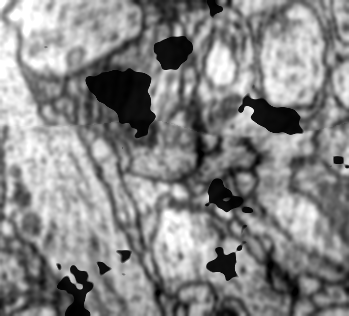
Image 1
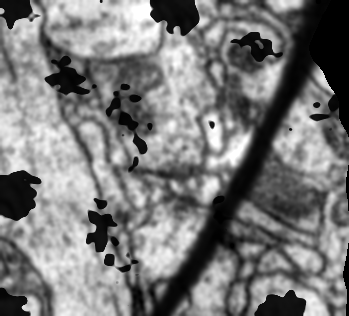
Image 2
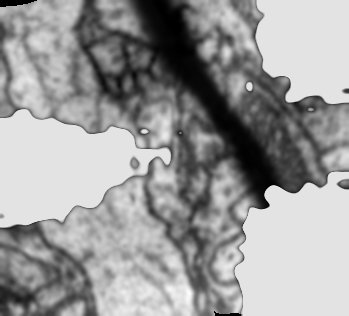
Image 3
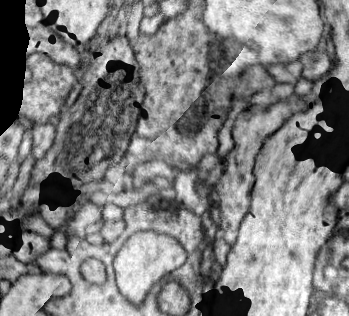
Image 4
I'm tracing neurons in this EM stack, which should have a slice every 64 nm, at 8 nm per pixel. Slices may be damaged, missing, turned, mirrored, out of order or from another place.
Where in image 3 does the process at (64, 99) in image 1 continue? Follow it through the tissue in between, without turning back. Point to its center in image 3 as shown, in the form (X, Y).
(153, 90)

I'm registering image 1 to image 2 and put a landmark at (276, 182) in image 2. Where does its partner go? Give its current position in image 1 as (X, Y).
(341, 189)

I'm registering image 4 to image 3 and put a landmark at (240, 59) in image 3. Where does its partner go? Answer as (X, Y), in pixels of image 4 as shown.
(119, 50)

